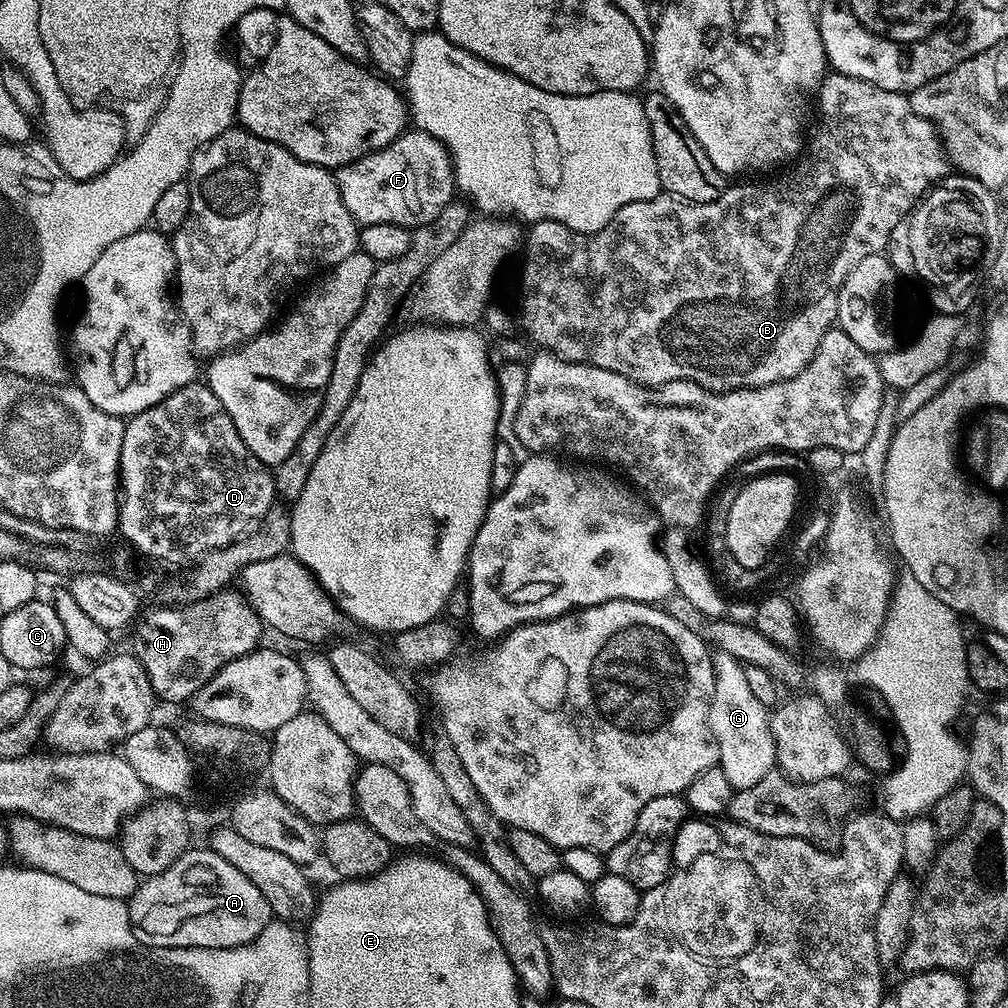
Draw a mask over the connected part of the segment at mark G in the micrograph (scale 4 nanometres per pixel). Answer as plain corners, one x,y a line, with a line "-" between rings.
728,662
725,668
716,668
708,725
716,740
718,766
726,774
733,790
754,786
754,782
766,778
766,774
777,767
772,725
766,715
766,707
754,698
743,667

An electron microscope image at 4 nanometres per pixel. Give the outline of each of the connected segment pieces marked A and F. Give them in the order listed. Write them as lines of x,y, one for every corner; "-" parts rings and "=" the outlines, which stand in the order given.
207,846
189,847
166,870
141,879
126,903
134,938
148,948
237,948
274,920
262,890
=
423,130
405,131
382,150
335,169
334,175
346,210
350,210
360,226
390,222
409,230
420,228
438,218
440,211
453,203
452,192
456,188
452,157
447,148

